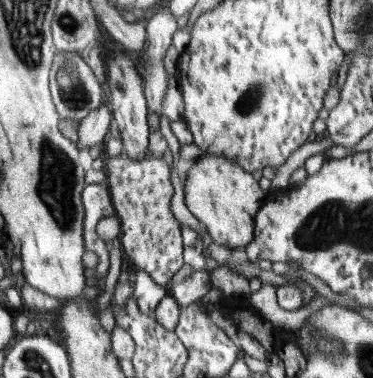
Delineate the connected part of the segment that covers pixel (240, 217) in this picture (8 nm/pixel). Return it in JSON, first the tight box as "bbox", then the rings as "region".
{"bbox":[181,154,268,255],"region":[[[203,154],[194,166],[183,173],[184,186],[181,193],[184,206],[206,228],[213,242],[233,249],[238,255],[246,249],[254,238],[255,216],[268,194],[254,179],[252,173],[240,168],[232,160],[216,155]]]}

